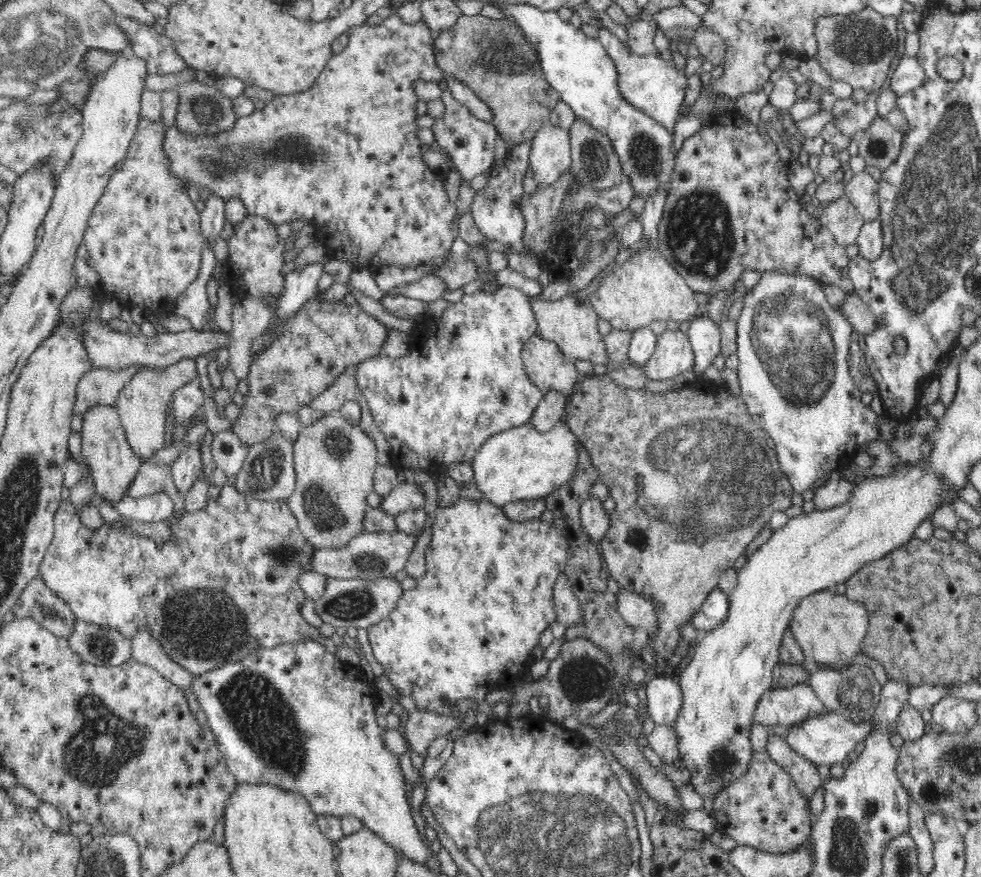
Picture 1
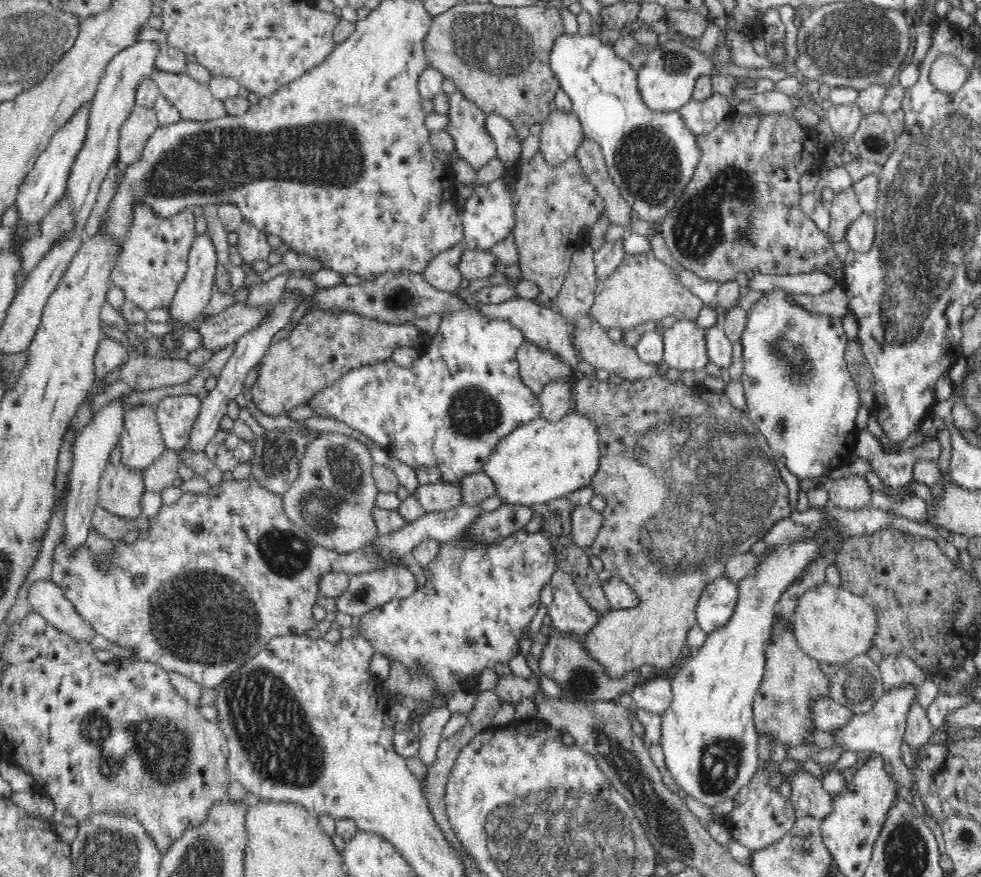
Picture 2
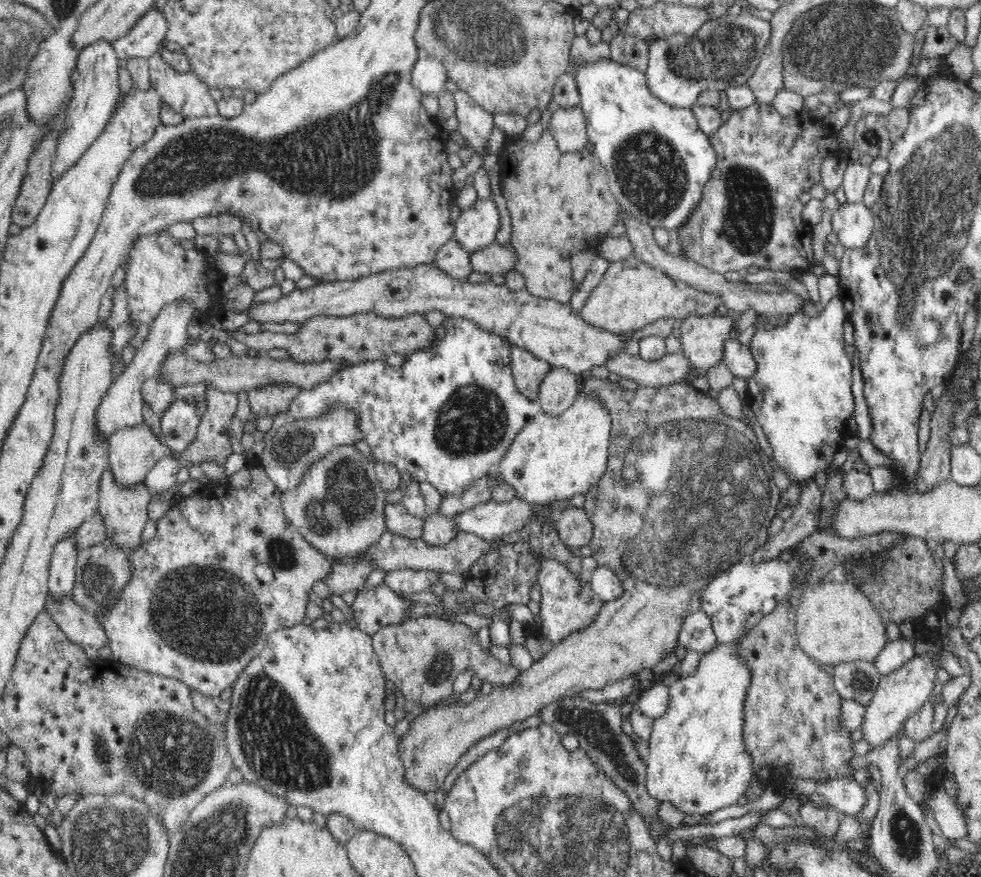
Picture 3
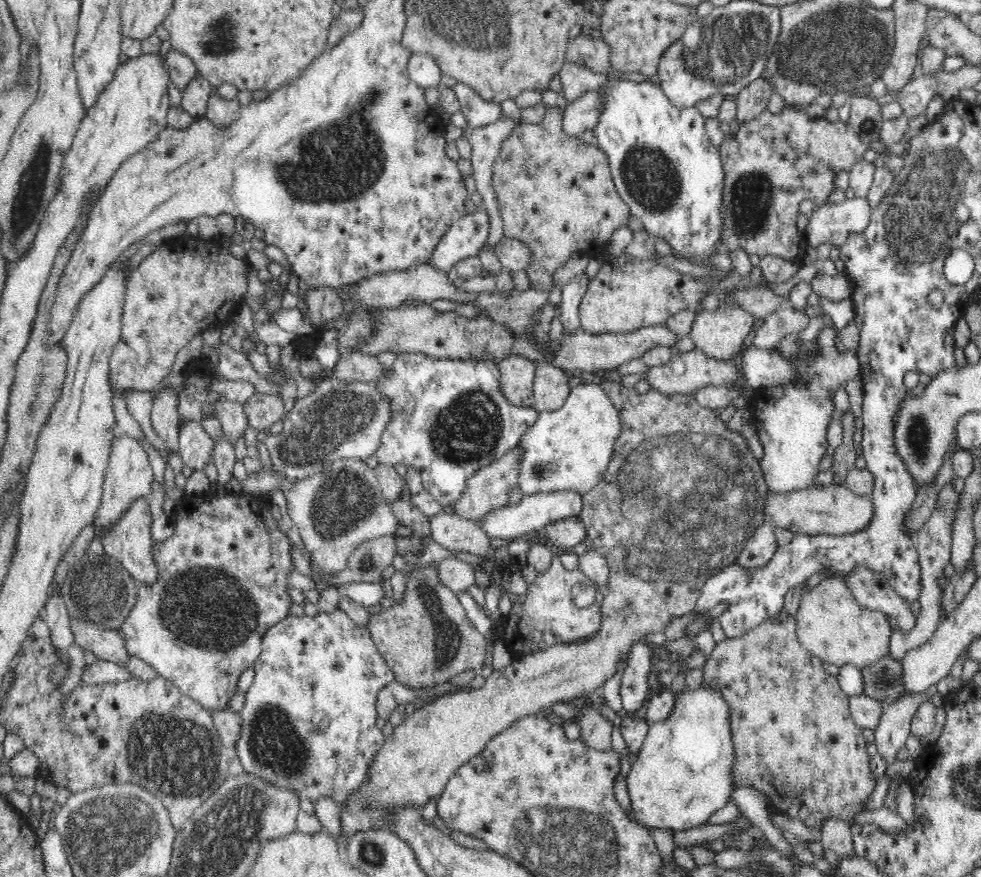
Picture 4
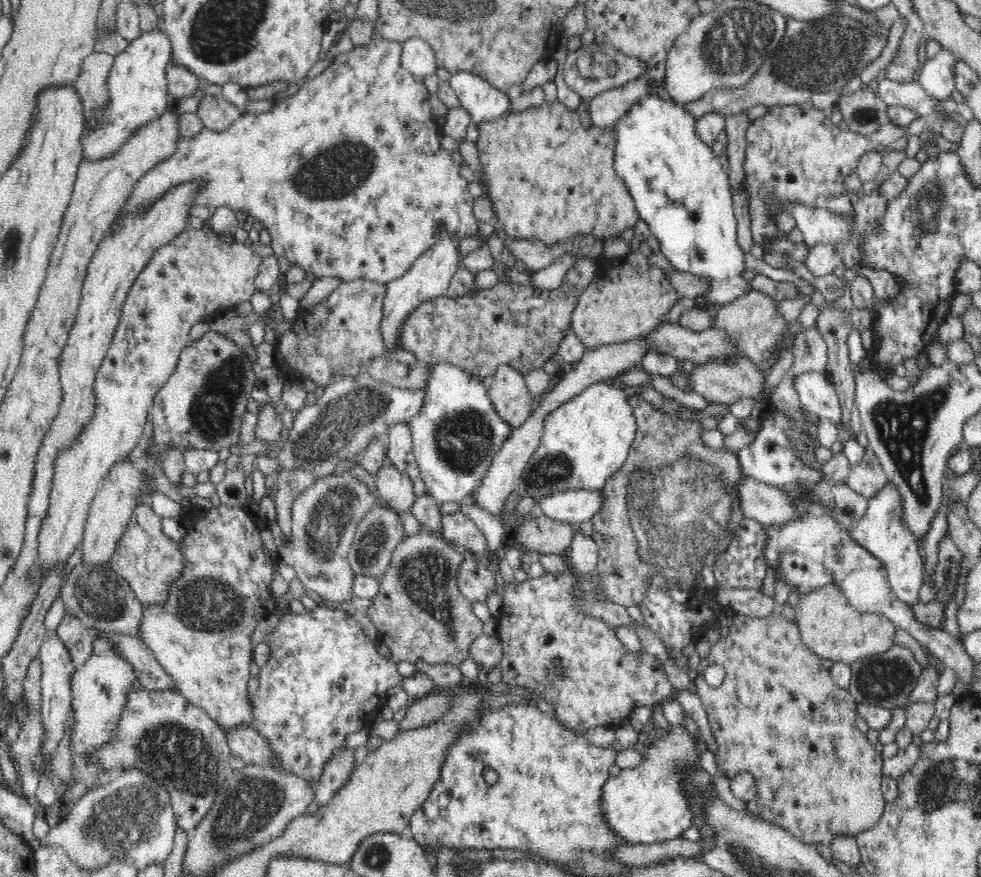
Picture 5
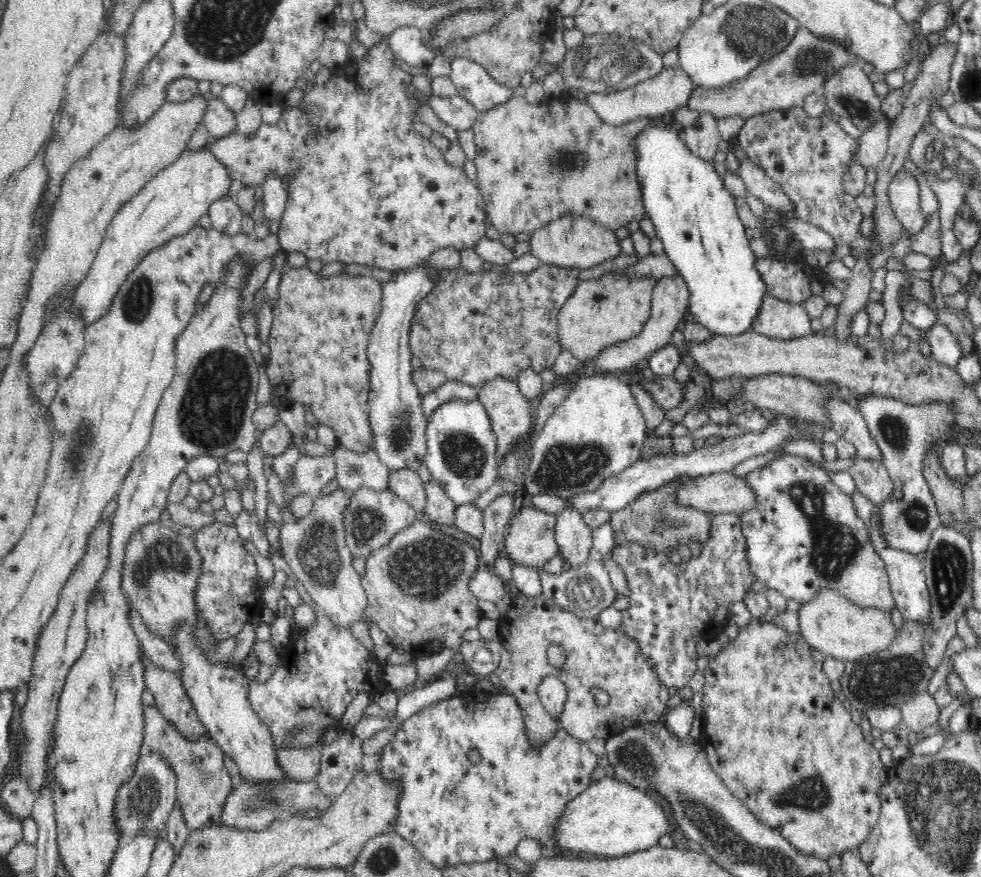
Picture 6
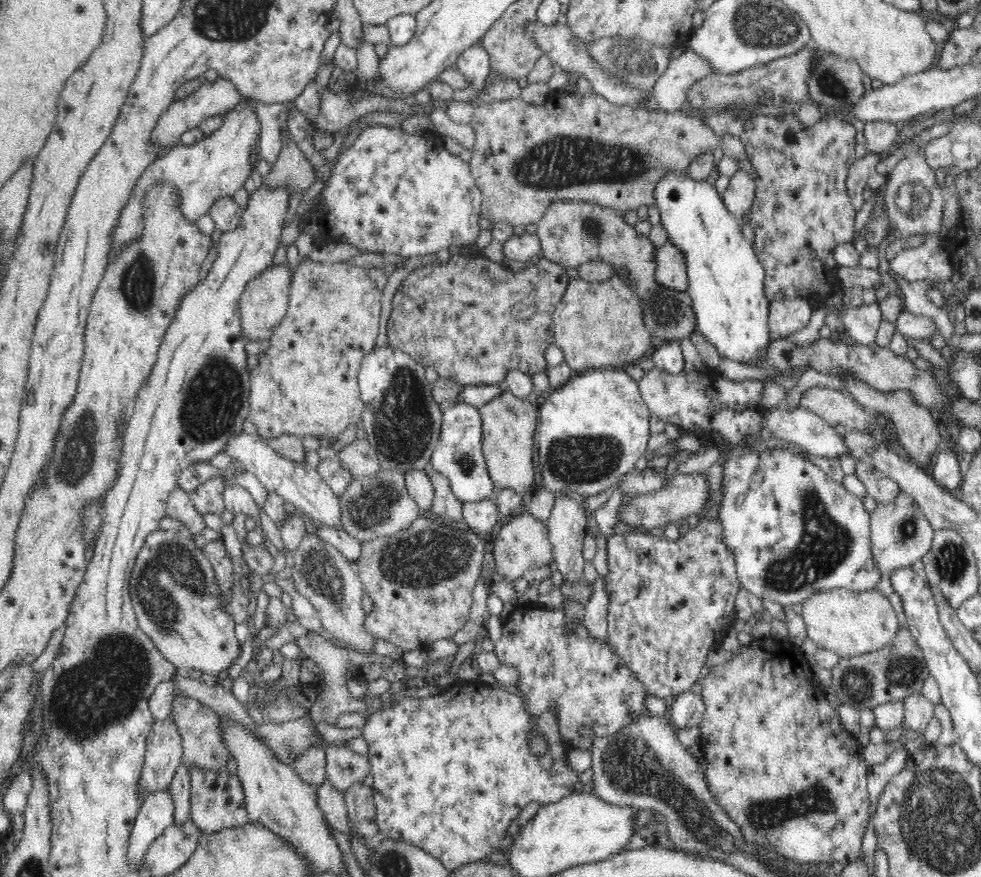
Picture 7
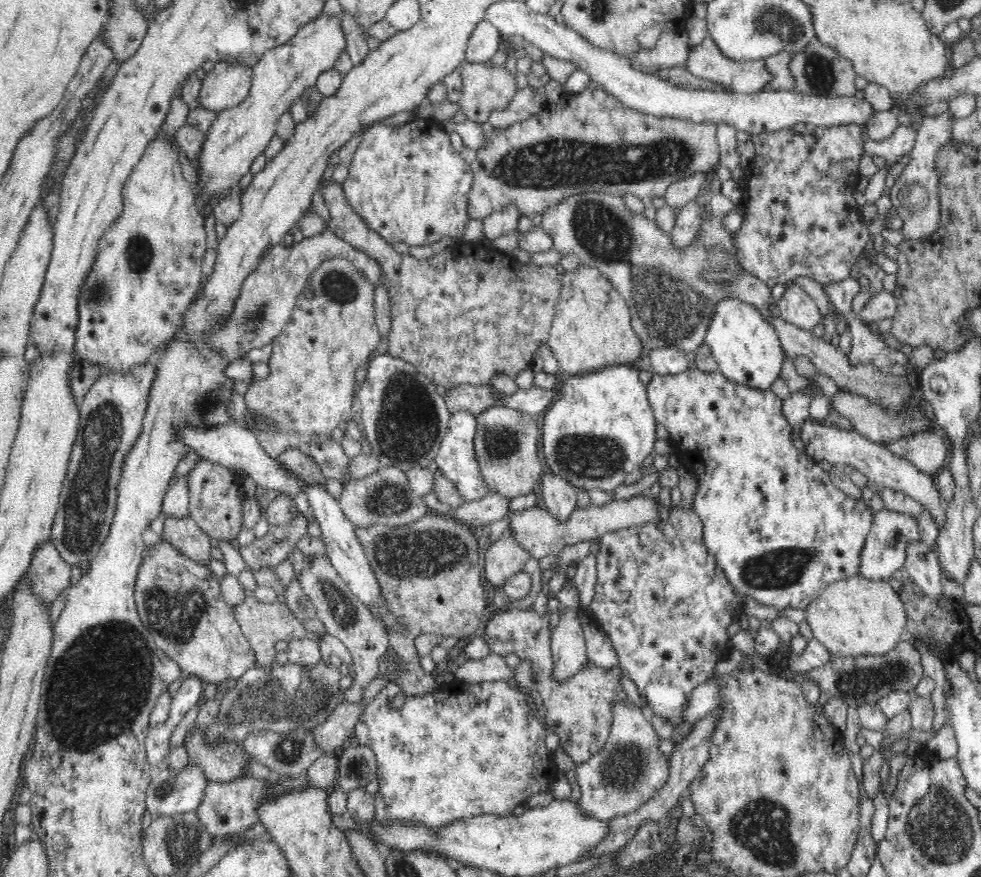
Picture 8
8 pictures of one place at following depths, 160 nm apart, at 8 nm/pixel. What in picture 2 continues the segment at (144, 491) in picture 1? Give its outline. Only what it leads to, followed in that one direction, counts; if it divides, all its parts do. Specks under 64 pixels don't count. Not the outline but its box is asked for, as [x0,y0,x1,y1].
[142,449,181,493]

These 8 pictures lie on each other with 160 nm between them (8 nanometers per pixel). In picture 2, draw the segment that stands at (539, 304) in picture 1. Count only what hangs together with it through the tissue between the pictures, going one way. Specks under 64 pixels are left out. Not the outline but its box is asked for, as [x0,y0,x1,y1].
[540,245,661,379]

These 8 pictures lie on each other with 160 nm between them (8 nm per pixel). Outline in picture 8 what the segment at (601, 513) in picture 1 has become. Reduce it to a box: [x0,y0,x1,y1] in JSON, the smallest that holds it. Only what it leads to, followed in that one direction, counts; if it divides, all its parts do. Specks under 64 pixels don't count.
[484,527,531,587]

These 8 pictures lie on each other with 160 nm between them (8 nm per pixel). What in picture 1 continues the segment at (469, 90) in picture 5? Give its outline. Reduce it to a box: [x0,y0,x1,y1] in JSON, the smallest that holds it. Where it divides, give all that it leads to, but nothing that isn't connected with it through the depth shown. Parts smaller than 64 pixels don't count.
[431,89,499,181]

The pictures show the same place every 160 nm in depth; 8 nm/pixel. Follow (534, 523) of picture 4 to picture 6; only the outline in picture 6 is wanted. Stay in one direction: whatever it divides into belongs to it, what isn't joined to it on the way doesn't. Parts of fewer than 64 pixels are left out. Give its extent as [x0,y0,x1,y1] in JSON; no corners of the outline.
[562,414,790,515]

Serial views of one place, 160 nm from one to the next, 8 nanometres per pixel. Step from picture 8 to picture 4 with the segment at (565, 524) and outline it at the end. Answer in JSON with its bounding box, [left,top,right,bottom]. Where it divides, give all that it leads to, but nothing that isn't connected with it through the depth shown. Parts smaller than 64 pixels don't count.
[765,484,873,535]

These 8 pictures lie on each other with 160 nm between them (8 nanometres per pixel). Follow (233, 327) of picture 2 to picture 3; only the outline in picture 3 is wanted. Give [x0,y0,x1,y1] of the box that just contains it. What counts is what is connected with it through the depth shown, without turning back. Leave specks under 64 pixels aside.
[240,264,637,376]

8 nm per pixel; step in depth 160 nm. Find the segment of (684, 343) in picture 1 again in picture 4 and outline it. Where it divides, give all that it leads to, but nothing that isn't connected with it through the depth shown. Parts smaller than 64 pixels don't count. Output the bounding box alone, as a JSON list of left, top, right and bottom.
[689,304,757,361]

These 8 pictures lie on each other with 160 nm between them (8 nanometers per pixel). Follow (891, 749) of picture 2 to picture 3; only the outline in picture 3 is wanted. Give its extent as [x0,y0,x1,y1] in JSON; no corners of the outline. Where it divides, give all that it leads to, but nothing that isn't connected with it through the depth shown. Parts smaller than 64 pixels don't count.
[860,656,938,748]

